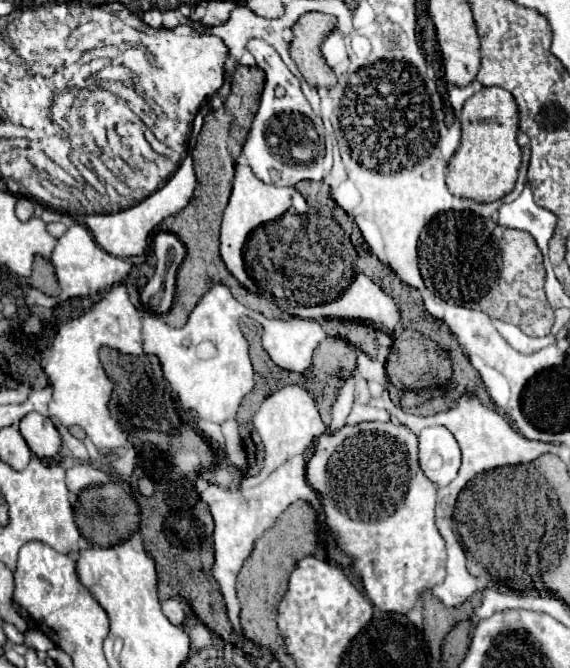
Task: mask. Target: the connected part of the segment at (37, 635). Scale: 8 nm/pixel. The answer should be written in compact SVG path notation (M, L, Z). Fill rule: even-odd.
M30 630L30 632L26 632L26 646L30 646L30 648L34 648L36 652L46 652L46 650L50 650L54 644L52 644L52 640L48 638L48 636L44 636L40 630Z

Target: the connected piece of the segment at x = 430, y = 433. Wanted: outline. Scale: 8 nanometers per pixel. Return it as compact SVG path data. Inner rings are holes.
M444 426L424 428L420 440L420 468L438 486L450 484L460 468L460 448L454 434Z

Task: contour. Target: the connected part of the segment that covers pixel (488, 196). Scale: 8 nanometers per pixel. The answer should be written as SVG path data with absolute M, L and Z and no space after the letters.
M498 86L482 88L480 92L476 92L472 98L466 100L462 116L460 116L460 124L462 124L462 144L452 154L452 158L448 162L446 184L448 184L448 188L450 188L450 192L454 196L472 198L476 202L494 202L494 200L502 198L504 194L508 194L514 188L516 178L518 178L520 160L522 160L522 152L520 152L518 142L516 142L516 136L518 136L518 108L516 108L516 100L504 88L498 88Z

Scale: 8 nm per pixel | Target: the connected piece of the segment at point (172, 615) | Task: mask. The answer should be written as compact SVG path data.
M170 598L170 600L162 602L162 612L176 626L180 626L184 622L184 616L186 616L184 608L182 608L182 602L178 598Z

